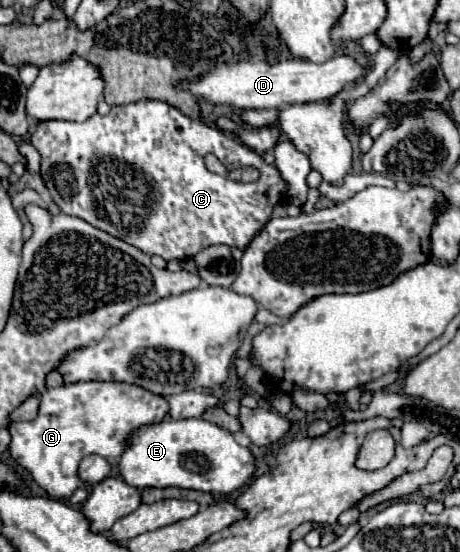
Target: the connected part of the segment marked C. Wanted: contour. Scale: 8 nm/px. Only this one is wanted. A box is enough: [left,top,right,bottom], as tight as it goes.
[30,100,286,262]

